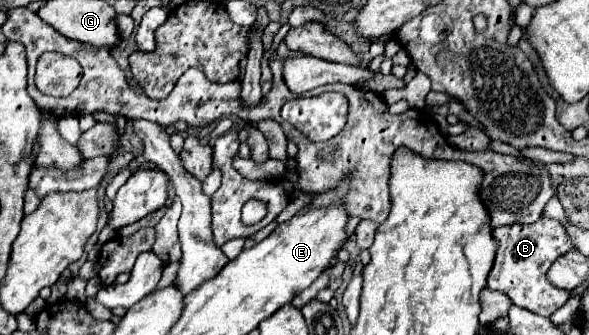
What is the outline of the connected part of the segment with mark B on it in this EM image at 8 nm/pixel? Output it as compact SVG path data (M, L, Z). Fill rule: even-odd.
M541 216L541 220L529 226L527 224L501 226L493 230L493 238L499 242L499 248L497 248L495 262L487 280L489 290L505 292L513 300L515 306L521 306L525 310L531 310L547 318L567 302L569 292L553 288L553 284L545 280L545 272L551 268L553 260L573 250L573 244L569 244L569 236L565 228L557 220Z

